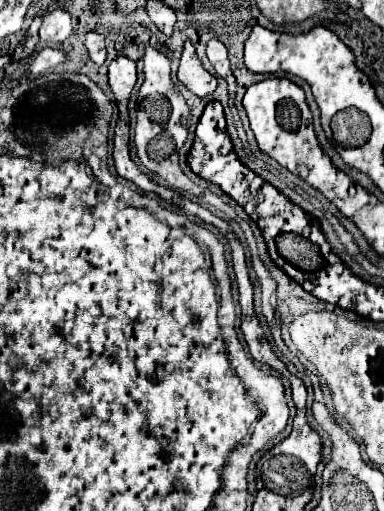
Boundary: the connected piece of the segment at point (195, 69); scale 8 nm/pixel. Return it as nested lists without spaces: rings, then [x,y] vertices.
[[[186,41],[186,45],[184,45],[184,53],[182,53],[182,59],[180,59],[180,69],[178,69],[178,79],[198,97],[212,95],[216,91],[216,85],[218,85],[216,77],[210,75],[202,67],[200,59],[196,57],[194,45],[190,41]]]

